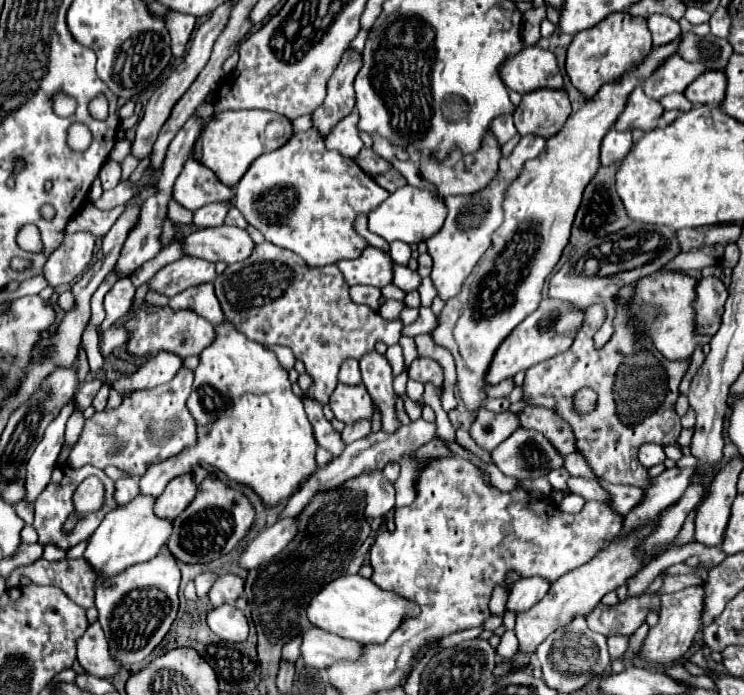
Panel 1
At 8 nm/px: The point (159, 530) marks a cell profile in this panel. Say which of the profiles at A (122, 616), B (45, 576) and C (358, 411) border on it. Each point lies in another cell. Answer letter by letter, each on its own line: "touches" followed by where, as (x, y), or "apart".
A: touches (132, 564)
B: touches (92, 566)
C: apart

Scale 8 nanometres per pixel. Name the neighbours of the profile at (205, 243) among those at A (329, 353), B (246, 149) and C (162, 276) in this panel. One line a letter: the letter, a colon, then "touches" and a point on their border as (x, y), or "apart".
A: touches (243, 260)
B: apart
C: touches (200, 258)

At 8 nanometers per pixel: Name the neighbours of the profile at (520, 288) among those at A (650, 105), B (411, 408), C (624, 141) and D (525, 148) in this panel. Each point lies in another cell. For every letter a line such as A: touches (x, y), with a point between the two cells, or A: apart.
A: touches (625, 104)
B: apart
C: touches (600, 145)
D: touches (500, 223)

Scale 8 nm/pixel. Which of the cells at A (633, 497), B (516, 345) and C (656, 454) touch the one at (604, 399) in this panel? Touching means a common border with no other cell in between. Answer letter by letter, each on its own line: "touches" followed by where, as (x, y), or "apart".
A: touches (623, 484)
B: touches (564, 351)
C: touches (638, 451)

